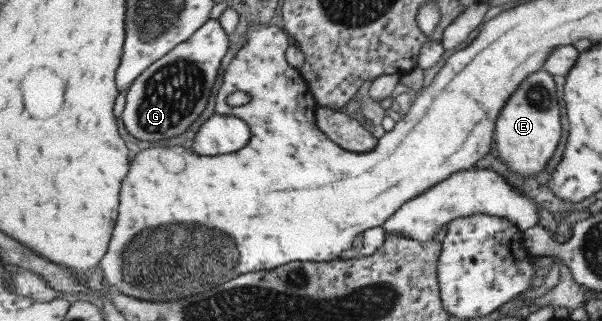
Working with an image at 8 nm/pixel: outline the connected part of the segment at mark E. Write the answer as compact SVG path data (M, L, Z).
M546 69L531 75L510 98L498 120L495 137L498 159L505 163L511 172L530 178L546 170L546 164L550 162L562 140L562 120L556 84L554 76Z

